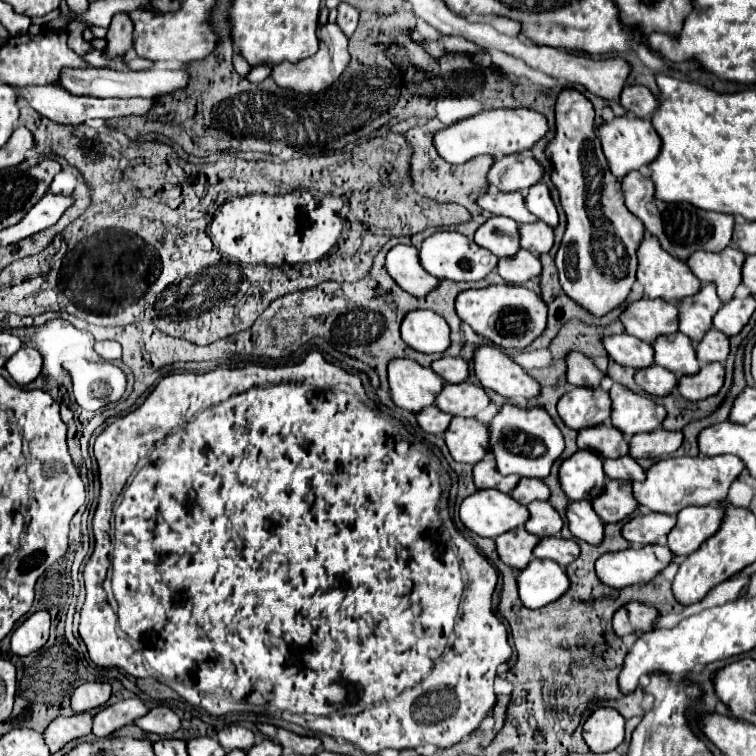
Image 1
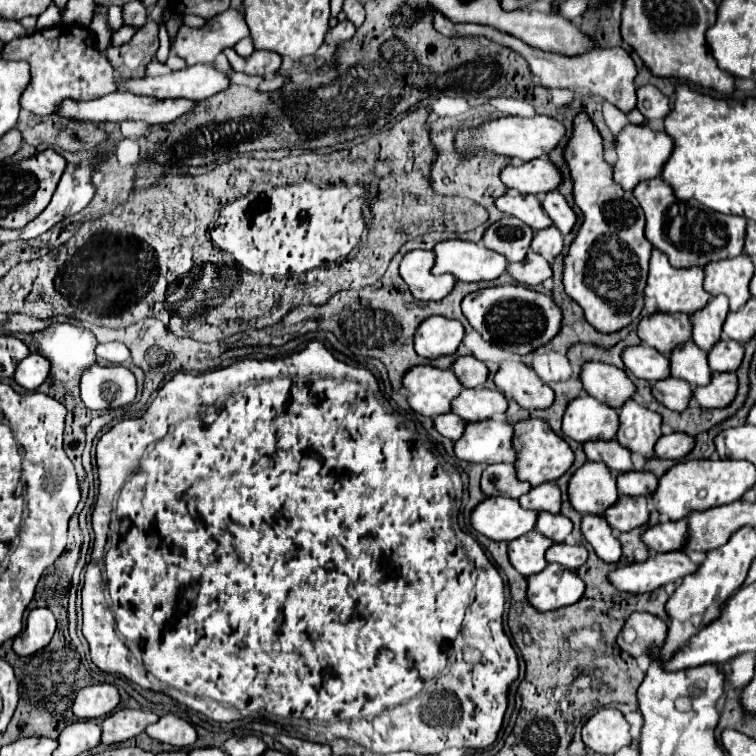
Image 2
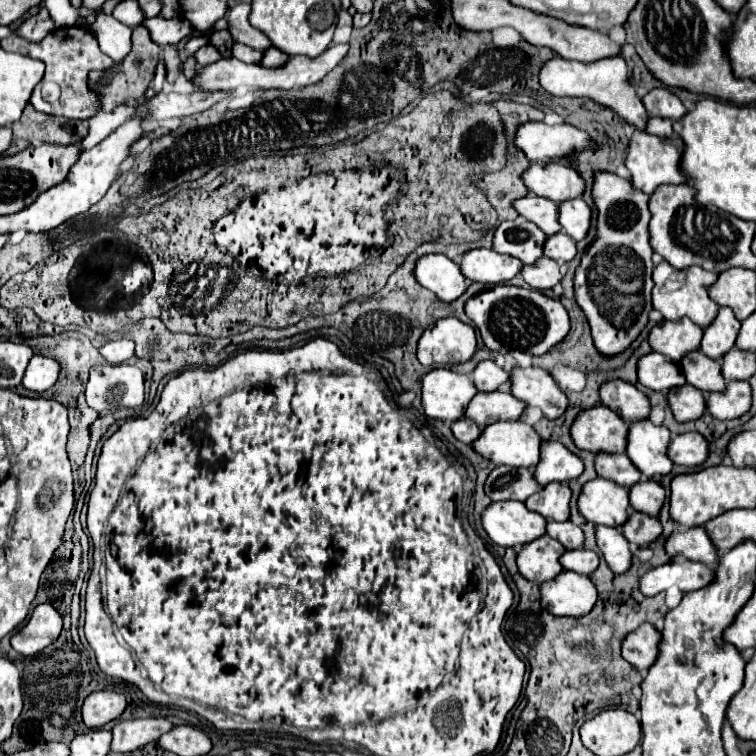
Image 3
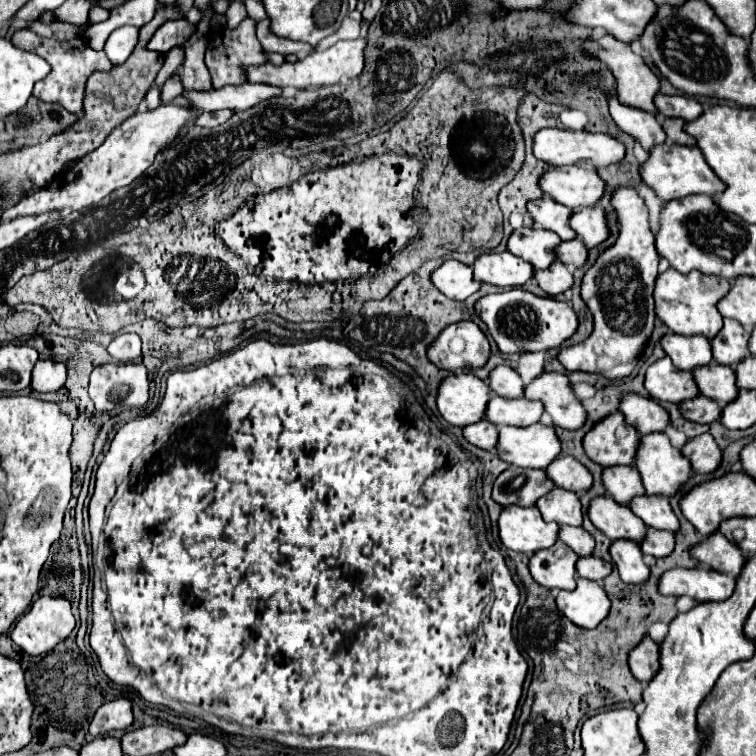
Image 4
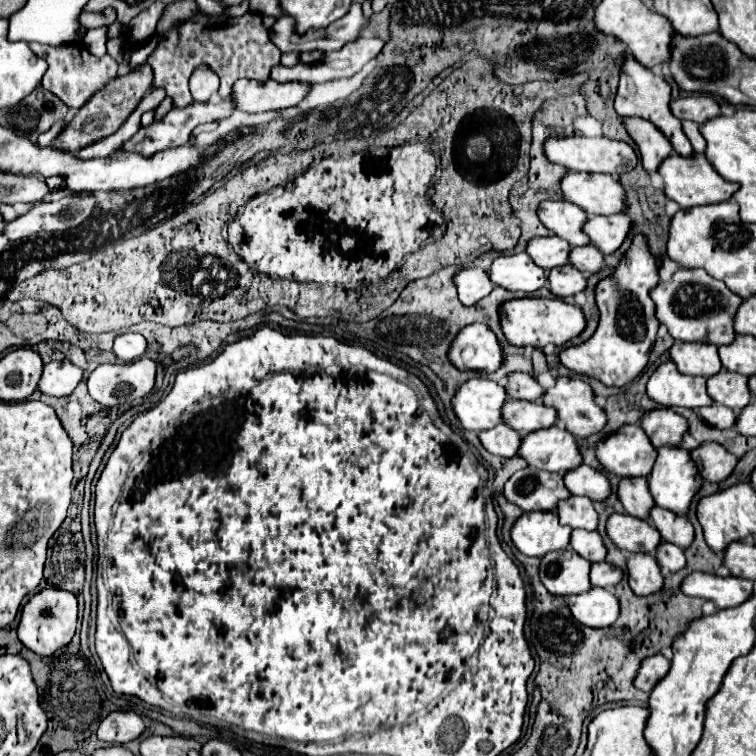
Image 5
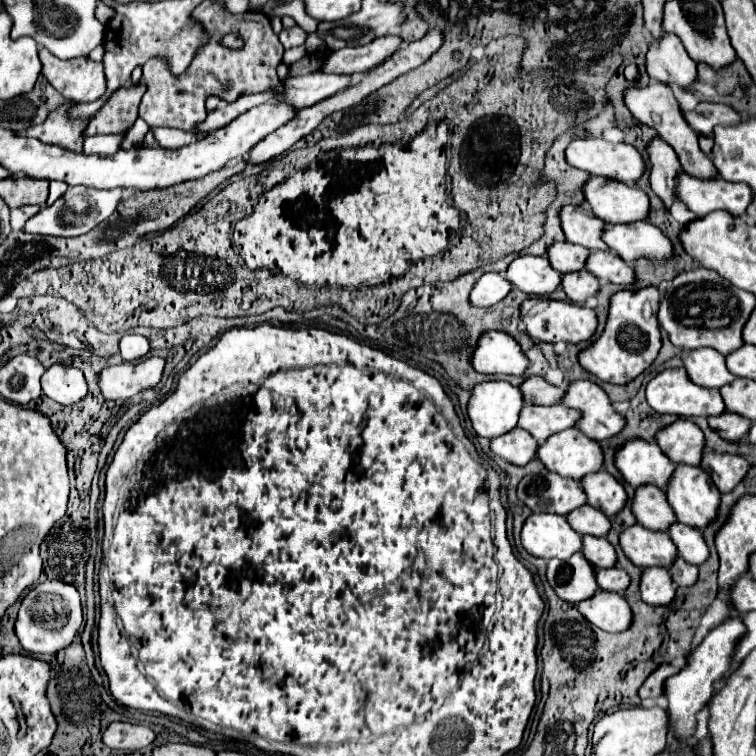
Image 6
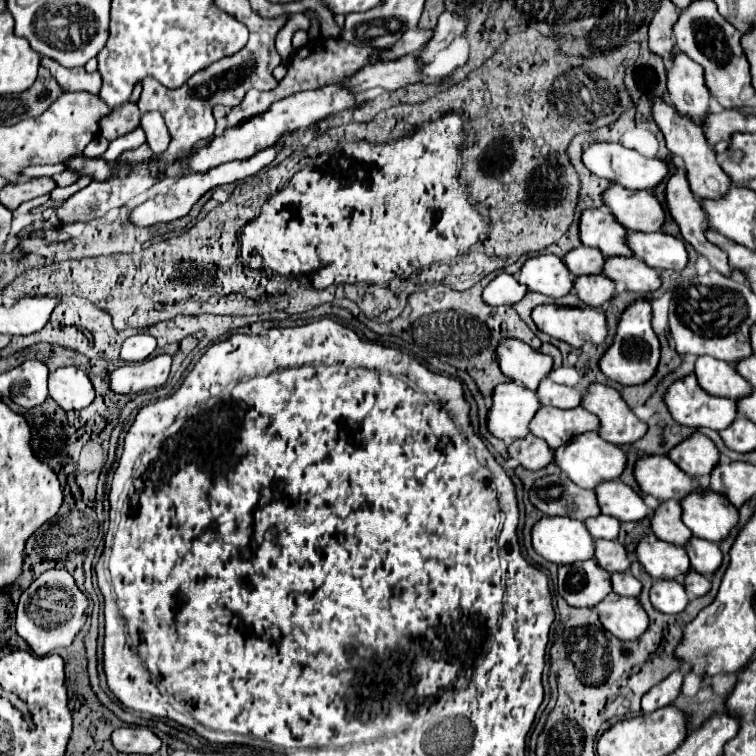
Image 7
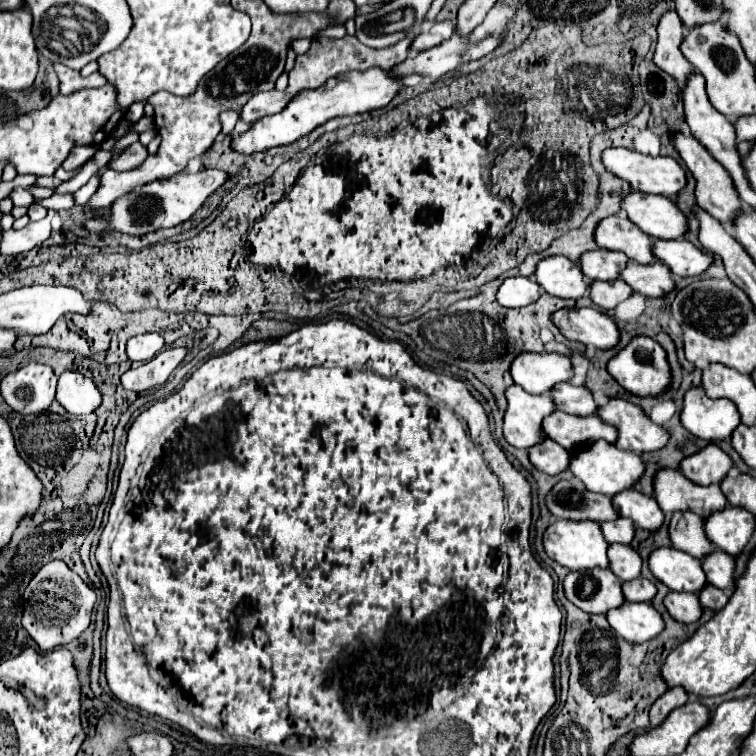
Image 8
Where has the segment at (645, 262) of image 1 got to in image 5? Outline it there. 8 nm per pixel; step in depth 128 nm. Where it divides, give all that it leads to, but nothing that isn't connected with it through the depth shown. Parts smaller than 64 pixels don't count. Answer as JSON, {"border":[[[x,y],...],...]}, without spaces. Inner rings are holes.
{"border":[[[704,268],[676,270],[668,282],[658,284],[652,290],[652,300],[656,304],[656,318],[678,342],[706,342],[714,346],[726,346],[736,338],[734,316],[744,300],[734,294],[722,280],[708,276]]]}

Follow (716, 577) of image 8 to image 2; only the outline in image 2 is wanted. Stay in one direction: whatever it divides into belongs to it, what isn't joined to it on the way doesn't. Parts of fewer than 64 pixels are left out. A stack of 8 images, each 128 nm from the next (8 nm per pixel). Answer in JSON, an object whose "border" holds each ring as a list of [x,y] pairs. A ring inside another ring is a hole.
{"border":[[[628,472],[618,476],[618,488],[624,496],[652,496],[658,488],[658,478],[652,472]]]}

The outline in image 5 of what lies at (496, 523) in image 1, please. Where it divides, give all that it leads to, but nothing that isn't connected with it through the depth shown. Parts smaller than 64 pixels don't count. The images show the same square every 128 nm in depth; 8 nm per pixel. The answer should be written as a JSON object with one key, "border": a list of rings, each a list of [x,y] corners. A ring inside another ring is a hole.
{"border":[[[524,512],[514,528],[512,540],[526,556],[544,556],[554,550],[566,550],[572,528],[558,522],[554,512]]]}

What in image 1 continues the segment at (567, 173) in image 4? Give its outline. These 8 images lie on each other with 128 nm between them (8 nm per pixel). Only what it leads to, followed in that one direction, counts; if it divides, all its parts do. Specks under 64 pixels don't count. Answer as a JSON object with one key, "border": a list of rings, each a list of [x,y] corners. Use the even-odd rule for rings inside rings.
{"border":[[[520,152],[496,160],[488,172],[488,182],[500,192],[528,190],[532,184],[542,182],[544,166],[534,160],[530,152]]]}

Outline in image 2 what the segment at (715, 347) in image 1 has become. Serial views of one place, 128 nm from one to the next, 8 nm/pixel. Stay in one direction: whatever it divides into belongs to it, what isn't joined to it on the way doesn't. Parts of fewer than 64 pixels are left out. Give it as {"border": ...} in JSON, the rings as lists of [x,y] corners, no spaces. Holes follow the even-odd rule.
{"border":[[[722,340],[708,352],[708,364],[712,372],[736,372],[742,364],[744,348],[734,340]]]}

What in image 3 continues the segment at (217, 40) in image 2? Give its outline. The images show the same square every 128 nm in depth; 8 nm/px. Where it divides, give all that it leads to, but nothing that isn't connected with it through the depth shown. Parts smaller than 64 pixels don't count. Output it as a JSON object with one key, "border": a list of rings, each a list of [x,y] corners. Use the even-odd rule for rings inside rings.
{"border":[[[238,4],[230,10],[230,34],[234,38],[234,42],[242,42],[254,50],[266,50],[272,46],[272,42],[268,42],[268,36],[264,36],[260,30],[256,30],[248,16],[250,16],[250,4]],[[204,46],[204,48],[200,48],[200,50],[196,52],[196,60],[198,60],[198,64],[202,64],[202,66],[212,64],[212,62],[216,62],[218,58],[220,58],[220,56],[218,56],[218,50],[212,48],[212,46]]]}

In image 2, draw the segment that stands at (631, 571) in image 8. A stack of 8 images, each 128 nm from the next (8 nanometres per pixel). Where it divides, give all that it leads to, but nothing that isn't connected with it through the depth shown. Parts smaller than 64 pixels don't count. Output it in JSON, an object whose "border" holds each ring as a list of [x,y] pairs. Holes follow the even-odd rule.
{"border":[[[550,512],[538,514],[538,522],[536,522],[536,530],[548,538],[552,538],[554,542],[564,542],[570,532],[572,532],[572,522],[566,516],[552,516]]]}

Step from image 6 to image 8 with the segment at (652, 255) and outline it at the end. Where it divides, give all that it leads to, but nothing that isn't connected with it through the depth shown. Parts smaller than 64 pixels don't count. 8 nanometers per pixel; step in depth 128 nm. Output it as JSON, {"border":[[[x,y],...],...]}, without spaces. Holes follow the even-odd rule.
{"border":[[[654,240],[654,256],[664,262],[676,278],[700,276],[714,264],[714,256],[688,240]]]}

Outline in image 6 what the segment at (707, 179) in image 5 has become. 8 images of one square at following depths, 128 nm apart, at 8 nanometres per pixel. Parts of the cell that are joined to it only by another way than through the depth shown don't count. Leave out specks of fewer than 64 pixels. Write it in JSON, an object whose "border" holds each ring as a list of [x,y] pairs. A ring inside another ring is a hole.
{"border":[[[680,174],[676,186],[678,198],[696,214],[706,216],[714,210],[726,210],[732,216],[742,216],[752,202],[752,190],[746,184],[726,182],[722,178],[716,180],[696,180],[688,174]]]}

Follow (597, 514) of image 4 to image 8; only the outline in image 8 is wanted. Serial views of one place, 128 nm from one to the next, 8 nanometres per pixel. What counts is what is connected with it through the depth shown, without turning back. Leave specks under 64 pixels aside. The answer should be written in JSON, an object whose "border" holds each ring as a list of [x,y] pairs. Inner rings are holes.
{"border":[[[658,548],[650,554],[648,566],[652,574],[674,592],[698,594],[706,584],[702,562],[676,548]]]}

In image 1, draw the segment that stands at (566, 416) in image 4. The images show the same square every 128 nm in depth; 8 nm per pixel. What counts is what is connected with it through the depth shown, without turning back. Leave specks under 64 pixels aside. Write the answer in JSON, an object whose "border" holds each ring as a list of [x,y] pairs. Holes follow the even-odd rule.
{"border":[[[496,346],[476,348],[474,370],[484,388],[490,388],[504,398],[522,396],[530,400],[540,394],[540,384]]]}

